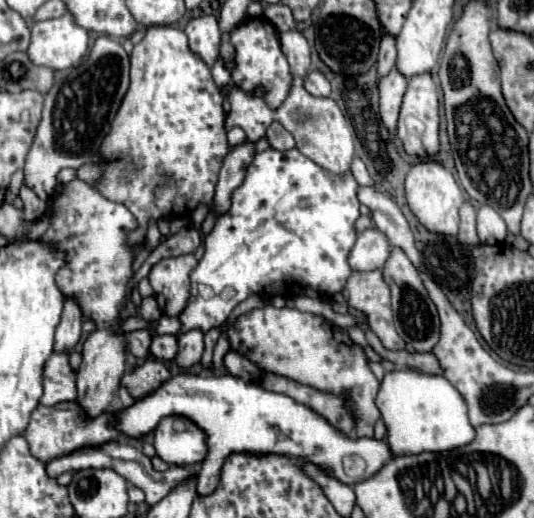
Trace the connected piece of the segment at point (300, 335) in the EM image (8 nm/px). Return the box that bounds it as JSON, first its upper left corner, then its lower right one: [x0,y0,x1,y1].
[229,304,381,436]

